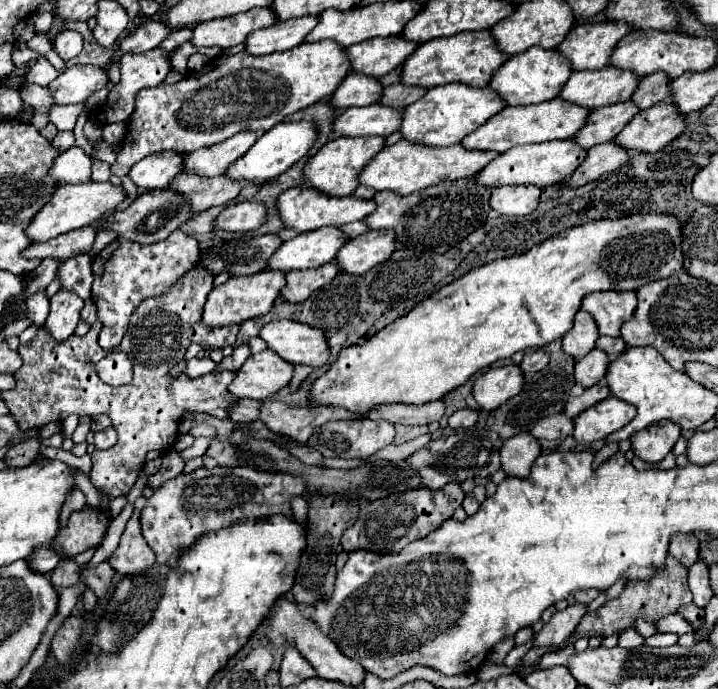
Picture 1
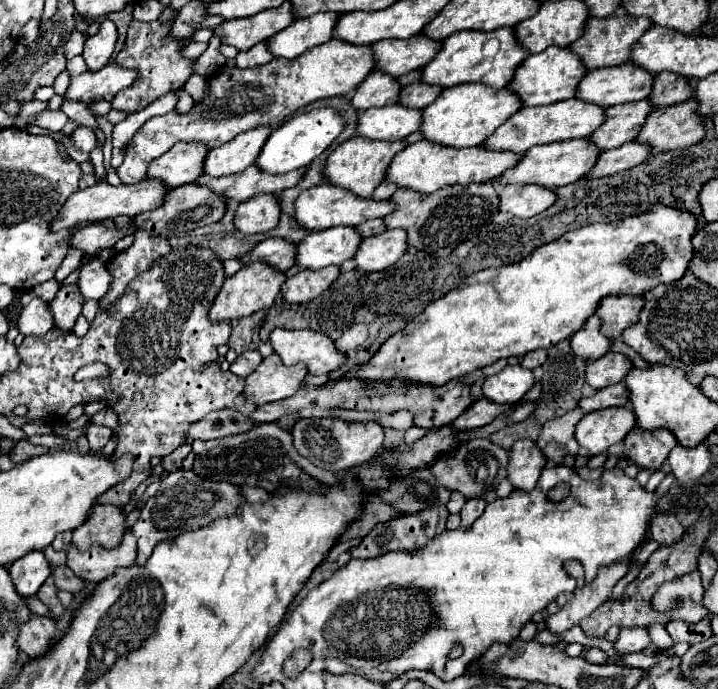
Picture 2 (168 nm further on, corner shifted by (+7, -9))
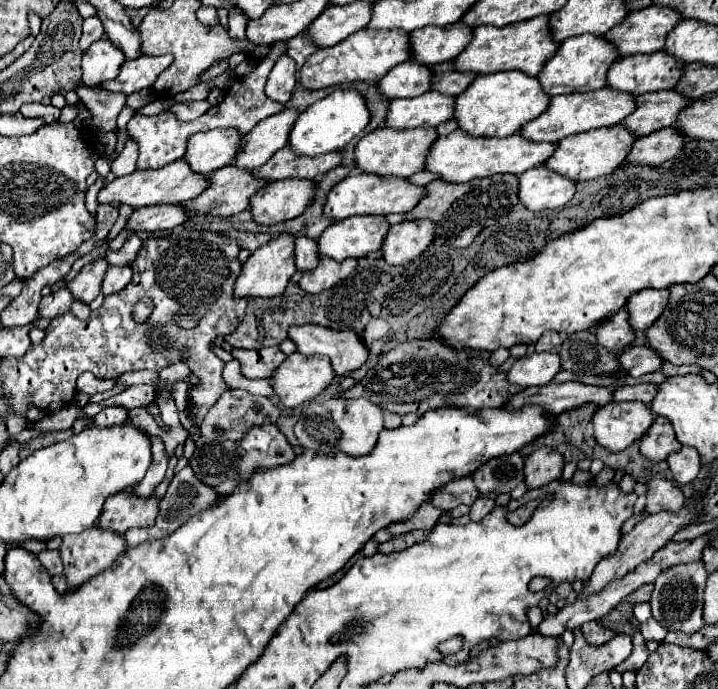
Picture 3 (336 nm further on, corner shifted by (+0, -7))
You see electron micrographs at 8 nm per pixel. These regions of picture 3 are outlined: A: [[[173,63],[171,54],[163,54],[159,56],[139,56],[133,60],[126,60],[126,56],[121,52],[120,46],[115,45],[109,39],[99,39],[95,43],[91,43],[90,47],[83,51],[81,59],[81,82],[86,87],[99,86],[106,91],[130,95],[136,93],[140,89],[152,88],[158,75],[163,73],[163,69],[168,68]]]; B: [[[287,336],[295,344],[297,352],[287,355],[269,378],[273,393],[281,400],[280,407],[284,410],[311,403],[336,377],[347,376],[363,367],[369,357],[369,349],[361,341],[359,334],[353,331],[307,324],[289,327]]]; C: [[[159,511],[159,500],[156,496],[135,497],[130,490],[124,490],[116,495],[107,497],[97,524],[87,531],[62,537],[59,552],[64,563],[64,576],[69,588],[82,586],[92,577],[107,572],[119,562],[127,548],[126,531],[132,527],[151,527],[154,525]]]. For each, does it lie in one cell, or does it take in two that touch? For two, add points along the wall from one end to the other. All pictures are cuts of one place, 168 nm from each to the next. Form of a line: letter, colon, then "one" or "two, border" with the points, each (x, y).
A: two, border (125, 59), (121, 63), (117, 74), (111, 79), (104, 80), (99, 86)
B: two, border (297, 352), (304, 356), (317, 353), (323, 354), (328, 359), (336, 376)
C: two, border (95, 526), (106, 528), (124, 536)

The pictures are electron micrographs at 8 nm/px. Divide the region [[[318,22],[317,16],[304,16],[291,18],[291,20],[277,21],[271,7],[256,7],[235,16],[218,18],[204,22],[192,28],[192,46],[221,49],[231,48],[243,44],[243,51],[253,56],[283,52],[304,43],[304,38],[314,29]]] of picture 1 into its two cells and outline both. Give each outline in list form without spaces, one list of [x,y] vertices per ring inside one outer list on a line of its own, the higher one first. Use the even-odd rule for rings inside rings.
[[[256,7],[253,10],[247,10],[235,16],[227,18],[218,18],[209,22],[204,22],[192,28],[192,38],[189,43],[192,46],[221,49],[231,48],[246,41],[248,34],[254,30],[264,29],[277,22],[277,18],[271,10],[271,7]]]
[[[304,16],[277,21],[272,26],[254,30],[243,42],[243,51],[253,56],[262,56],[290,50],[304,43],[304,38],[314,29],[317,22],[317,16]]]

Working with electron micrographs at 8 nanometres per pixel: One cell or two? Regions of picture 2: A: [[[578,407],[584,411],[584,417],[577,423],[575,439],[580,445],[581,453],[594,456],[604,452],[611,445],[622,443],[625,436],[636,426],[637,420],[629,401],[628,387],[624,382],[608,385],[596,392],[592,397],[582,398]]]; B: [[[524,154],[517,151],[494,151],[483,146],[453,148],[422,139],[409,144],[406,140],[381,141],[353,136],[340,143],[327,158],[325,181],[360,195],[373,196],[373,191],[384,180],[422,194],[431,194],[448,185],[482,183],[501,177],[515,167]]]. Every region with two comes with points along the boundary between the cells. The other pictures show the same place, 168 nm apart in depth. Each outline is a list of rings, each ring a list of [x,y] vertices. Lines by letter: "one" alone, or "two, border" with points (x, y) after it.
A: two, border (630, 406), (609, 406), (584, 414)
B: two, border (410, 144), (405, 146), (390, 161), (384, 176), (385, 179)

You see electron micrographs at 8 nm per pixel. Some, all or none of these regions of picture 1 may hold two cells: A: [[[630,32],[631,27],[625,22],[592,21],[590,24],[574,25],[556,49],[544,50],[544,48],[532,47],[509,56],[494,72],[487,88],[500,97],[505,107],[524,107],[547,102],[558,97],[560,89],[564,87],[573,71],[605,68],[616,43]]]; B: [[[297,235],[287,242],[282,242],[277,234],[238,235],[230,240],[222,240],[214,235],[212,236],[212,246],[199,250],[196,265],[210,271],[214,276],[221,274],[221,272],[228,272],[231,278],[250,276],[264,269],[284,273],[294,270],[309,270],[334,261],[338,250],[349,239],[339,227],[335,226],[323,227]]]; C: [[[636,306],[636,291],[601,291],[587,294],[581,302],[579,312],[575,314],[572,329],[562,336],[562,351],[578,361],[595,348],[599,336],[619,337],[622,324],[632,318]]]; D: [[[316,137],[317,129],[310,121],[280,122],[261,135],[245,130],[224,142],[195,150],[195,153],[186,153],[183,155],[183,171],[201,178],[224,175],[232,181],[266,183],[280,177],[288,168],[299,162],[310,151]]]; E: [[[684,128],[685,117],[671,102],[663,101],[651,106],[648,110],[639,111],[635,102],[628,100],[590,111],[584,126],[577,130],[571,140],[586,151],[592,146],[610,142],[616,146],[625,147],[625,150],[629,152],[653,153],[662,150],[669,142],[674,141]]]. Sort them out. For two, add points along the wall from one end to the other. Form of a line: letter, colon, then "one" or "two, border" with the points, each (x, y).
A: two, border (554, 49), (563, 56), (573, 70)
B: two, border (283, 243), (271, 254), (266, 262), (266, 268)
C: two, border (580, 309), (586, 311), (591, 316), (599, 335)
D: two, border (259, 135), (251, 146), (223, 174)
E: two, border (638, 110), (613, 138), (613, 142)

